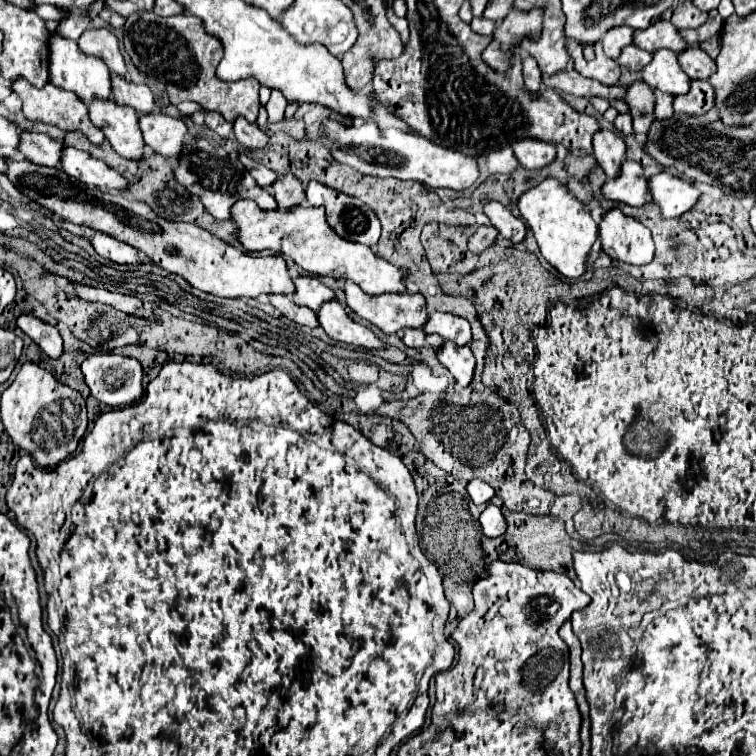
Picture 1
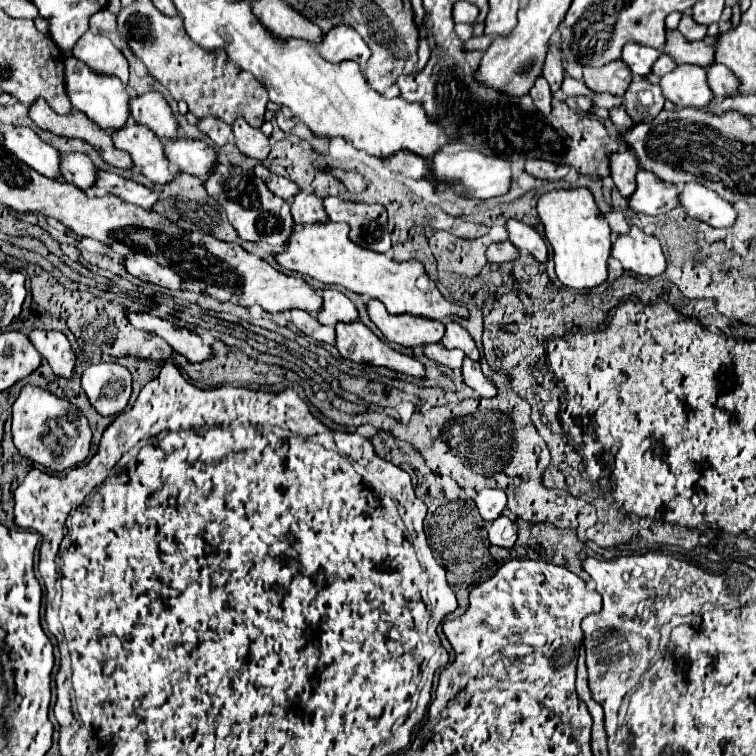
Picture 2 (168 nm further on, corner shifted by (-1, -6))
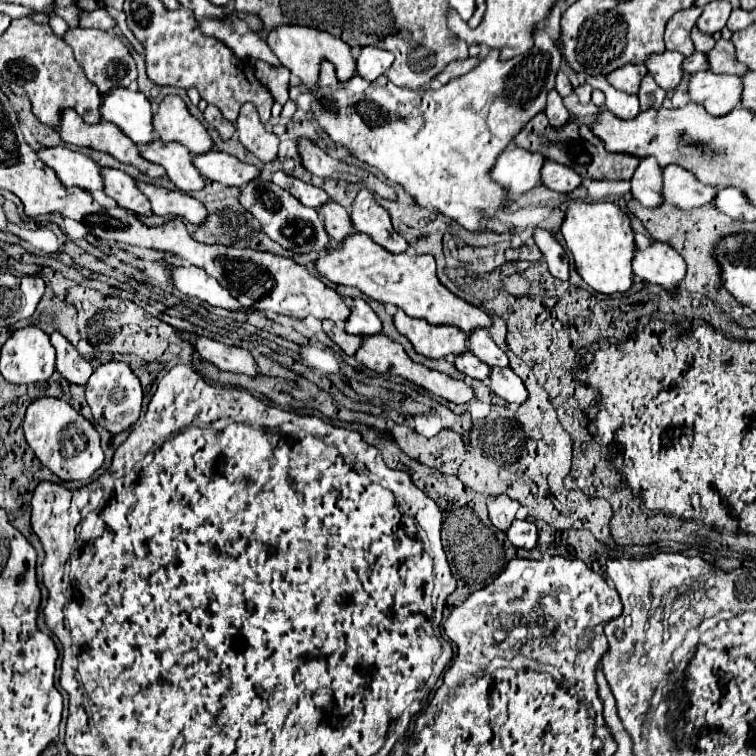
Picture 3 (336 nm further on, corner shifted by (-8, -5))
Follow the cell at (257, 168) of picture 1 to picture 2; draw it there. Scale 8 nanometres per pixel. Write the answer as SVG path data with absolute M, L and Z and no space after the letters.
M271 174L271 176L265 180L265 184L267 184L267 188L269 188L275 196L279 196L279 198L283 198L283 200L291 200L291 198L299 192L299 186L297 186L297 184L293 184L293 182L287 180L287 178L279 178L279 176L275 176L275 174Z

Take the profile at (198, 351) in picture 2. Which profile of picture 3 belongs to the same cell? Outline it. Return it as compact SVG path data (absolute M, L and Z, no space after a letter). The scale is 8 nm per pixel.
M198 337L194 341L198 353L202 355L202 359L208 359L210 363L214 363L216 367L220 367L222 371L230 371L230 373L244 373L244 375L258 375L258 365L252 357L250 351L240 349L240 347L230 347L226 343L220 341L212 341L208 337Z

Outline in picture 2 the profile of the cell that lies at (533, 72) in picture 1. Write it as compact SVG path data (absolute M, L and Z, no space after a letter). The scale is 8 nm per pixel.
M539 76L531 88L531 98L533 98L533 104L539 112L547 114L551 112L551 90L549 90L549 84L547 80L543 80L543 76Z

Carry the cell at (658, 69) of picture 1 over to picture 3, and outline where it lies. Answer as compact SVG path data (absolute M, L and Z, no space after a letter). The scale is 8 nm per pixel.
M700 71L698 75L690 75L688 97L694 103L700 103L710 111L710 115L728 115L732 109L740 105L742 99L742 79L738 75L716 75L712 71Z

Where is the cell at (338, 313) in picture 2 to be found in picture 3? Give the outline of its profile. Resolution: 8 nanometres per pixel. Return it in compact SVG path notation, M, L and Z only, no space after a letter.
M354 299L352 315L346 321L346 333L362 335L362 337L382 333L380 317L370 309L370 305L364 299Z

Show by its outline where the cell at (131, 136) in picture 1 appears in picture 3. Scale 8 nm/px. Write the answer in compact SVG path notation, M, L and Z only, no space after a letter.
M154 139L154 143L140 147L142 157L150 163L158 163L166 169L170 181L184 193L200 191L206 185L206 179L192 163L192 153L180 143L164 143Z

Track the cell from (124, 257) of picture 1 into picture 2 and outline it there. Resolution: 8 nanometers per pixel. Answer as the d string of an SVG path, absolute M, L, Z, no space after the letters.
M131 252L125 256L123 266L129 274L133 274L139 280L145 280L145 282L151 282L157 286L165 286L165 288L173 288L173 290L181 288L181 278L175 272L171 272L171 268L157 264L149 256Z

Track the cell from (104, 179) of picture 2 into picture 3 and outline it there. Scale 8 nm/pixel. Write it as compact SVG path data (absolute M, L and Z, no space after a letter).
M138 183L138 187L142 187L142 191L148 195L150 203L152 203L152 211L156 215L184 217L194 225L204 225L208 219L206 207L198 199L190 197L188 193L162 189L162 187L154 187L148 183Z

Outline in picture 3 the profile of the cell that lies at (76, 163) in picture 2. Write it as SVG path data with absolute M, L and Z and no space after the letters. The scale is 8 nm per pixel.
M104 167L102 171L104 175L104 191L116 199L116 203L128 211L134 211L136 215L152 215L152 209L150 209L150 201L148 197L138 189L136 185L136 179L130 177L128 173L124 171L118 171L118 169L110 169L110 167Z

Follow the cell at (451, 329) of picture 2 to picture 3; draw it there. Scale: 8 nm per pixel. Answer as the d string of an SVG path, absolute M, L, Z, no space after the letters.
M488 329L474 331L474 335L468 337L468 347L474 355L478 355L478 359L482 359L490 367L510 367L506 353L492 341Z

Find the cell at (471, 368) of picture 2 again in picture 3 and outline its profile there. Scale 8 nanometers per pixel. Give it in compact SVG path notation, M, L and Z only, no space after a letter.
M492 367L490 375L490 389L502 397L508 403L518 403L522 405L528 399L528 391L522 383L522 379L512 371L512 369L502 369L502 367Z

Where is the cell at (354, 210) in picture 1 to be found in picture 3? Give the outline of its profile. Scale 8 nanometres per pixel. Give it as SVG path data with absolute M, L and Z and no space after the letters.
M362 189L358 193L350 217L356 231L366 233L390 253L404 253L408 249L408 241L392 229L388 211L376 203L374 195L368 189Z

